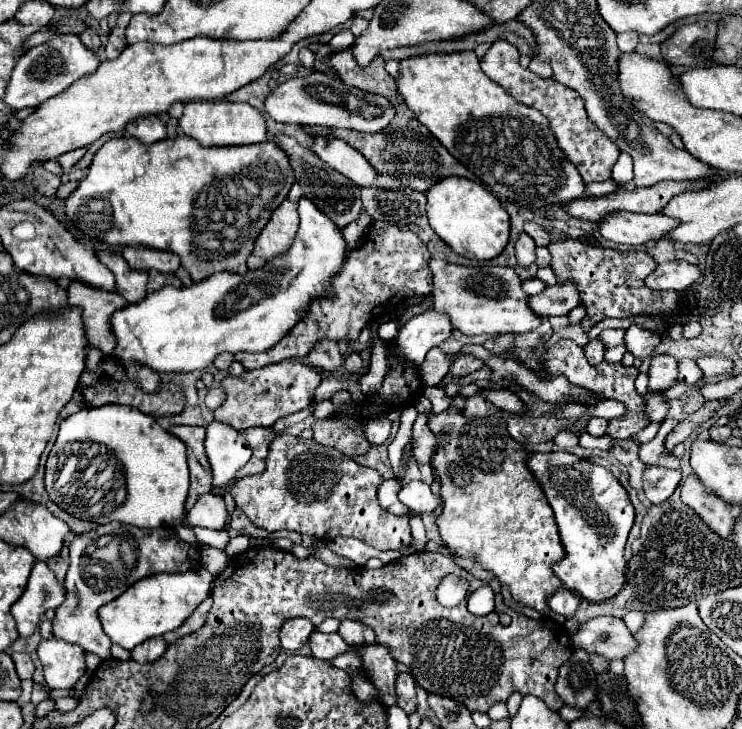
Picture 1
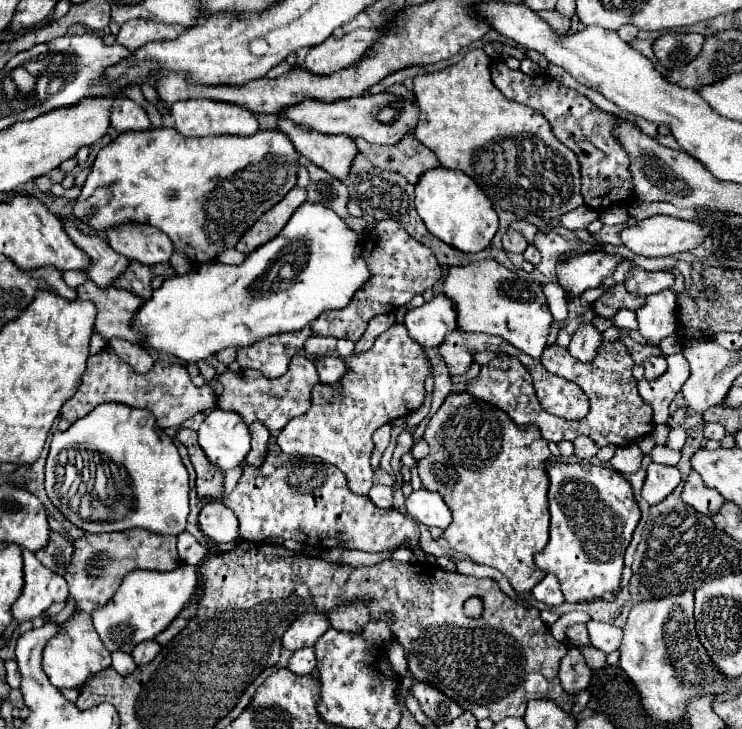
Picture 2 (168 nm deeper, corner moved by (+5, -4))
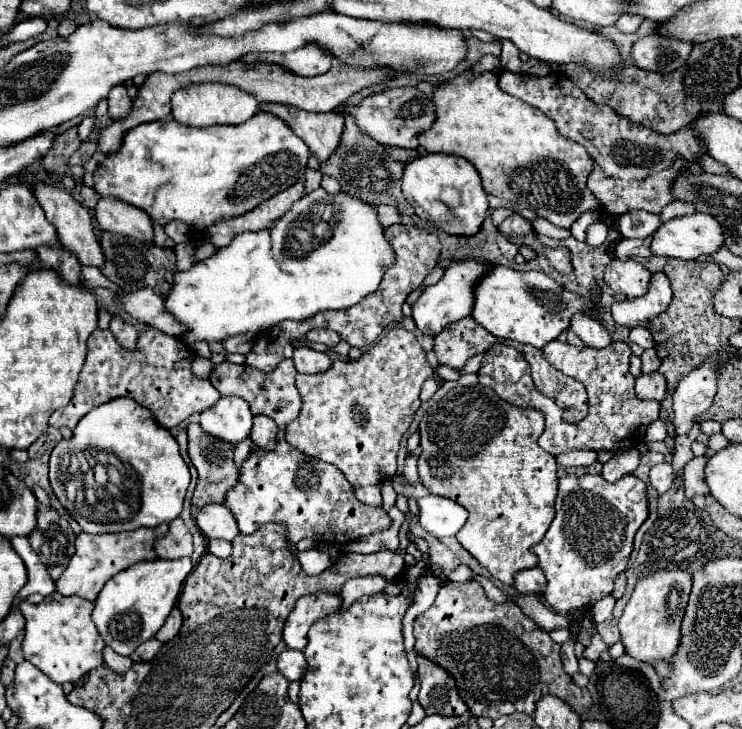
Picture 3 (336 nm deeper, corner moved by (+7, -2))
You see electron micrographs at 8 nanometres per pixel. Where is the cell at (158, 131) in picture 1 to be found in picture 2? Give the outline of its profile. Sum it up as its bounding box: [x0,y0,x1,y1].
[111,99,151,133]

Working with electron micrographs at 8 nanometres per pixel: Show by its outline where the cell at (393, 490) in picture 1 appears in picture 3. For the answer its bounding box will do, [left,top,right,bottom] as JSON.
[355,485,381,505]

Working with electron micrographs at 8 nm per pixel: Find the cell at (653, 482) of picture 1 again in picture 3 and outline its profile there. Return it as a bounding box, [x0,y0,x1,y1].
[649,463,675,495]

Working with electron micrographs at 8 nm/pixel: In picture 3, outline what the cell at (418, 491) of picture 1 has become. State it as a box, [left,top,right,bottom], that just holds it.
[417,495,469,539]

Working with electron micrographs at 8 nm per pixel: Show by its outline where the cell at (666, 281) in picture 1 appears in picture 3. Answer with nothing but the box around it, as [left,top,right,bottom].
[603,259,651,297]

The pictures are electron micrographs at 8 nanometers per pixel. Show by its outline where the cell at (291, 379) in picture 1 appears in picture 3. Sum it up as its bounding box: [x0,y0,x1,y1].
[211,359,301,429]

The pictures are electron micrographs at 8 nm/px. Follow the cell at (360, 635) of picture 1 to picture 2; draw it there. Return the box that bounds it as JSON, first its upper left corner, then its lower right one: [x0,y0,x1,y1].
[329,603,369,633]

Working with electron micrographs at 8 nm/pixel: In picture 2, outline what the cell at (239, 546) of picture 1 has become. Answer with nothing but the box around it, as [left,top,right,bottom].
[199,501,239,545]

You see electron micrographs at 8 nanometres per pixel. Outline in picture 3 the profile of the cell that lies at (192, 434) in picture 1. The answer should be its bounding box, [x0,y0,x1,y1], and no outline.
[187,423,239,509]

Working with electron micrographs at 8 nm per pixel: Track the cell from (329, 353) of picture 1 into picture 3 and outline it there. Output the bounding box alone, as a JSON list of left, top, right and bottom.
[305,329,341,345]

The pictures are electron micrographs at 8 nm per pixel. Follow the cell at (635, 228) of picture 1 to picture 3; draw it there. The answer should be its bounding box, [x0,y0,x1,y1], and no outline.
[651,213,723,259]

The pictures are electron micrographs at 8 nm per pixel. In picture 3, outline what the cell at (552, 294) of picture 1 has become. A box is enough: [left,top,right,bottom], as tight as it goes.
[615,235,653,259]

